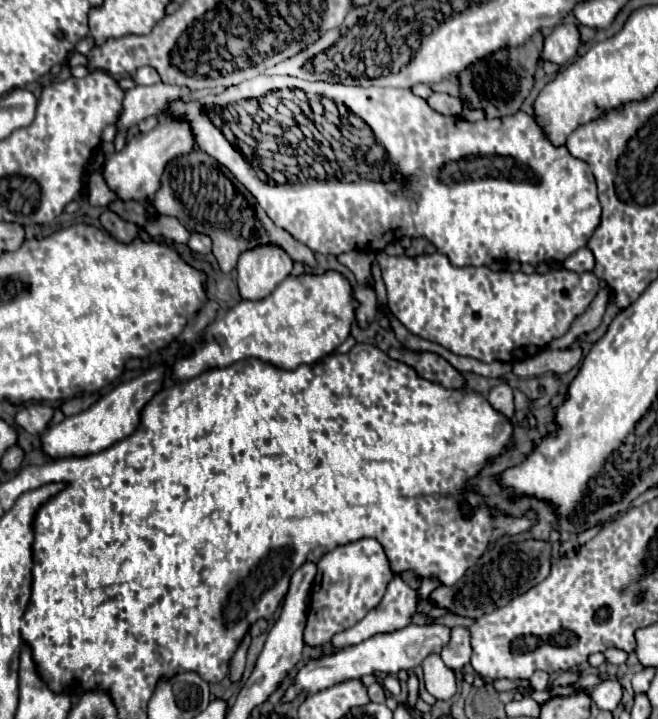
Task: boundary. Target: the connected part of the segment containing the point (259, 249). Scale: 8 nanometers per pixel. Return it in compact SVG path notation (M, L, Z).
M254 246L240 254L238 288L242 298L266 298L292 272L292 258L280 246Z

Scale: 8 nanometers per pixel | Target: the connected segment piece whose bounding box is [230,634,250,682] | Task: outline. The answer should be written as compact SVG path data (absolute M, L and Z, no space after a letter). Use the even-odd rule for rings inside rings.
M246 634L242 638L242 642L238 644L234 656L232 656L232 662L230 662L230 678L232 682L238 682L242 672L244 672L244 664L246 664L246 652L248 652L248 646L250 646L250 634Z

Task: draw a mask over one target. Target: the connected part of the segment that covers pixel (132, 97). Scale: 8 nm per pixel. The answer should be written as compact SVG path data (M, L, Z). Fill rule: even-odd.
M164 82L152 86L134 86L132 90L126 90L124 112L118 120L118 136L114 140L116 152L124 148L126 132L132 124L138 124L148 116L156 116L168 102L176 100L180 92L182 92L180 86L168 86Z

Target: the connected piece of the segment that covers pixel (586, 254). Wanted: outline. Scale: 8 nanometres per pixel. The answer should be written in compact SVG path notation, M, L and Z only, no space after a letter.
M584 246L578 252L574 252L572 256L568 256L562 266L572 272L592 272L592 266L596 266L596 262L592 258L592 250L588 250L588 246Z

